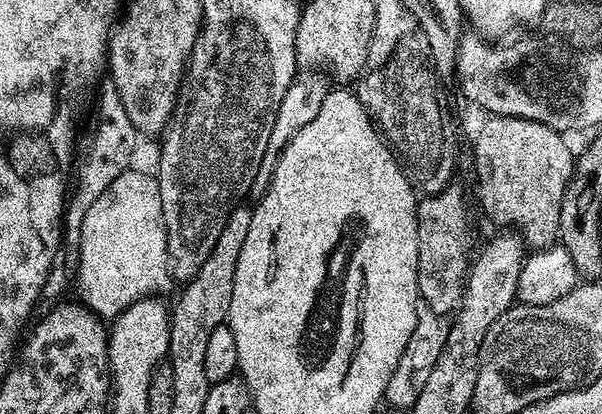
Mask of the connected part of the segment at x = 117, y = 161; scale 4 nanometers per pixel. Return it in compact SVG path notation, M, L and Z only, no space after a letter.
M103 81L102 90L98 98L99 122L94 138L90 146L85 150L82 160L78 166L76 176L76 188L72 190L71 196L67 199L63 213L62 244L66 253L76 256L79 252L80 232L83 228L84 216L97 197L102 196L109 184L112 184L116 177L131 167L132 156L139 141L139 135L132 120L128 117L128 112L124 109L124 104L120 101L119 93L116 92L113 82Z

